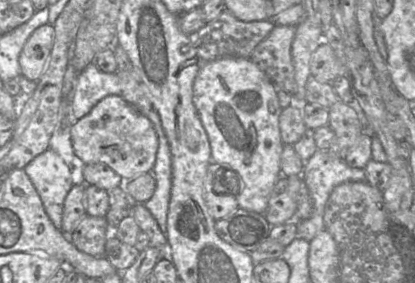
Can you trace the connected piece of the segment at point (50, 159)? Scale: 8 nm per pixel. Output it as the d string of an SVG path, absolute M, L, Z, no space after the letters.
M47 149L23 170L39 194L50 220L61 230L64 202L74 186L68 166L56 152Z

